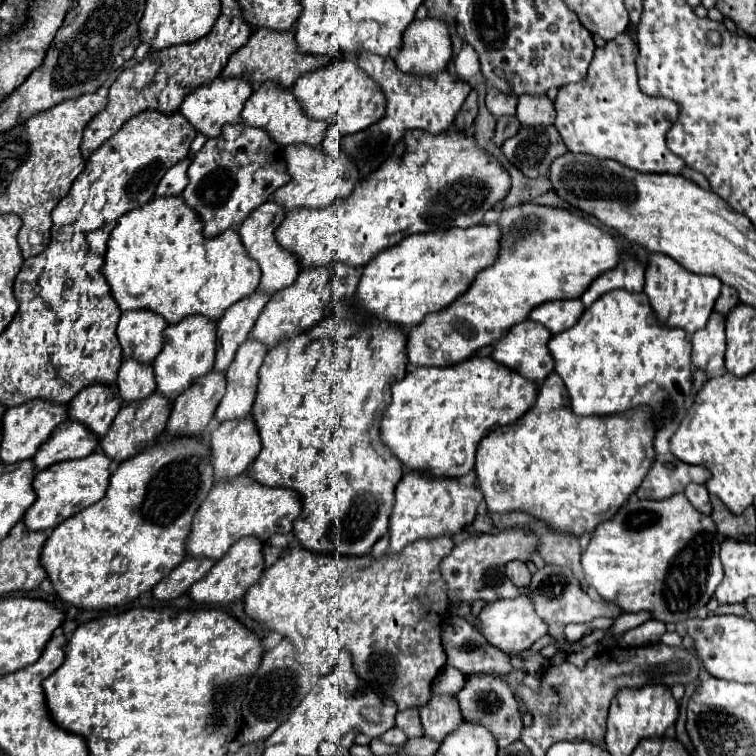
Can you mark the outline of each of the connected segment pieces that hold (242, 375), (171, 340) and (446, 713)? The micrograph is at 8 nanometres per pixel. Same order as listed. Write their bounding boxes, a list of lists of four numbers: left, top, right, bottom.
[[216,339,266,423],[152,317,216,399],[420,695,462,743]]

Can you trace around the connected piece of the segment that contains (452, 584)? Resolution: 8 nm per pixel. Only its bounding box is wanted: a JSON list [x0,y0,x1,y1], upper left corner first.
[440,531,536,613]

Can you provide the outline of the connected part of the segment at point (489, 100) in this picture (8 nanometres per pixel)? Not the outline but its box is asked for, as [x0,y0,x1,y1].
[486,89,518,119]

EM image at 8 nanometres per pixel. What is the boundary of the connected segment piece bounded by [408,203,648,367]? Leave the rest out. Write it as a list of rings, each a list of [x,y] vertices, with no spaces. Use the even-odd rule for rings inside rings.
[[[522,203],[500,211],[498,227],[500,253],[496,263],[480,271],[470,289],[458,301],[440,313],[428,315],[410,331],[410,365],[448,367],[470,359],[478,349],[504,337],[512,325],[526,321],[528,313],[542,303],[580,297],[584,307],[590,307],[608,291],[626,287],[628,291],[638,293],[644,287],[642,265],[648,265],[648,251],[630,241],[612,237],[568,209]],[[622,255],[634,259],[624,257],[622,261]]]

